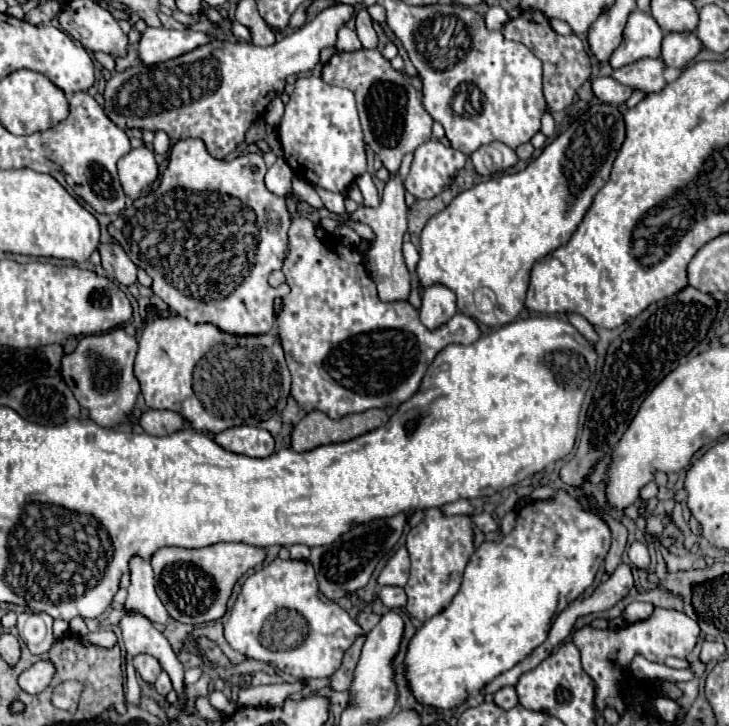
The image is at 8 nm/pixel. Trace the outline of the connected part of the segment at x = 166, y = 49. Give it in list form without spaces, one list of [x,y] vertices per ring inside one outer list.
[[[139,22],[137,30],[141,30],[141,40],[137,48],[141,64],[159,64],[209,42],[203,32],[195,32],[189,28],[167,30],[151,28],[145,22]]]

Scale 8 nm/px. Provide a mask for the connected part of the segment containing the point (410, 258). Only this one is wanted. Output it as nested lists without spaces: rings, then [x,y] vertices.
[[[405,242],[403,244],[403,258],[405,258],[407,270],[411,274],[415,274],[415,268],[417,268],[417,262],[419,262],[419,252],[417,252],[417,248],[411,242]]]

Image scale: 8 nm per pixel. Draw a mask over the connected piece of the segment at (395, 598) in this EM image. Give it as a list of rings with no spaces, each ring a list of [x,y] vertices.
[[[381,586],[379,588],[379,598],[391,610],[403,608],[407,604],[407,596],[405,596],[403,588],[399,588],[399,586]]]

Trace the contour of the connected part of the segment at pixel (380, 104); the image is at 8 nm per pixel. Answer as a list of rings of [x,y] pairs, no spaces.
[[[361,48],[357,52],[335,52],[323,66],[321,78],[331,86],[349,88],[355,94],[365,144],[393,174],[397,172],[401,158],[407,152],[413,152],[423,142],[431,140],[433,118],[429,118],[429,114],[425,114],[425,108],[421,106],[421,78],[407,78],[403,72],[395,70],[379,50]]]

